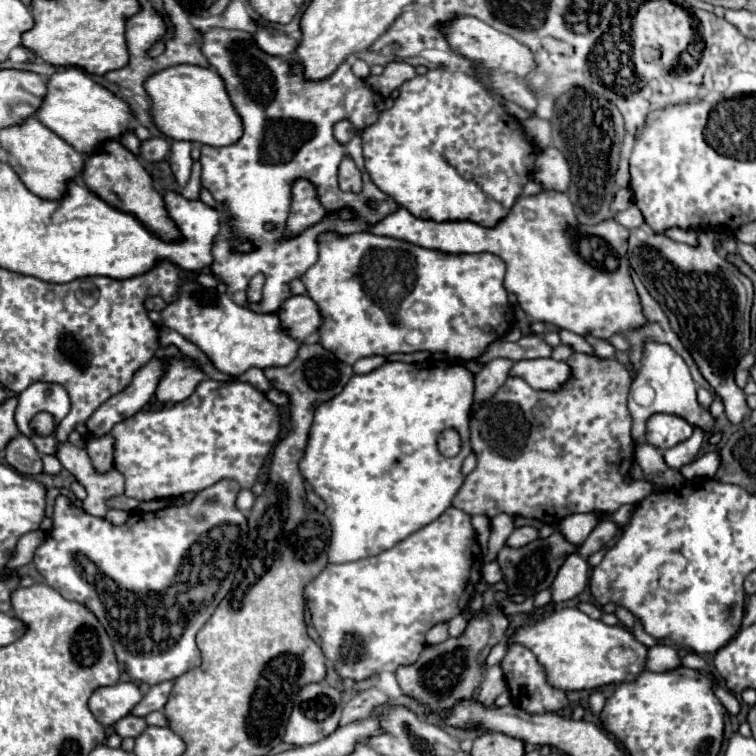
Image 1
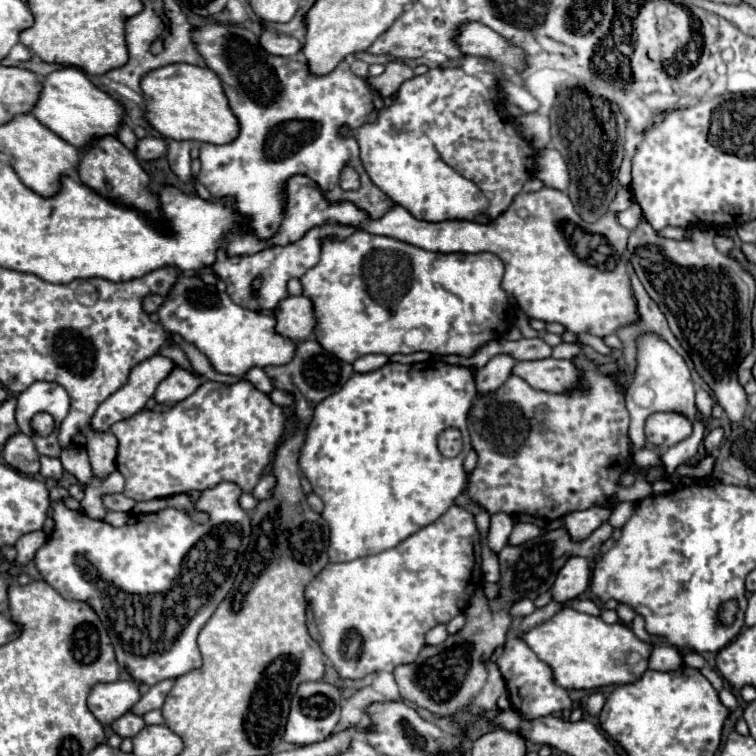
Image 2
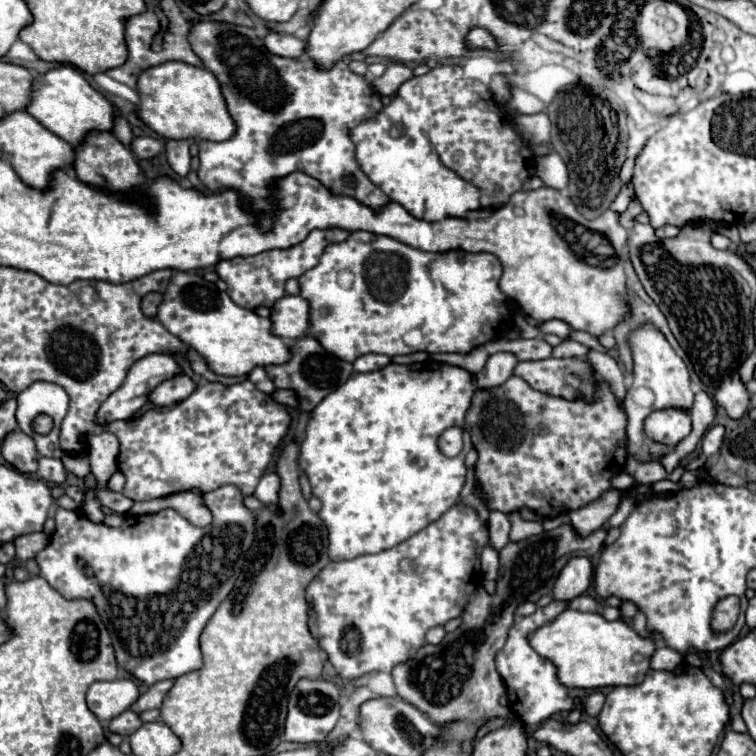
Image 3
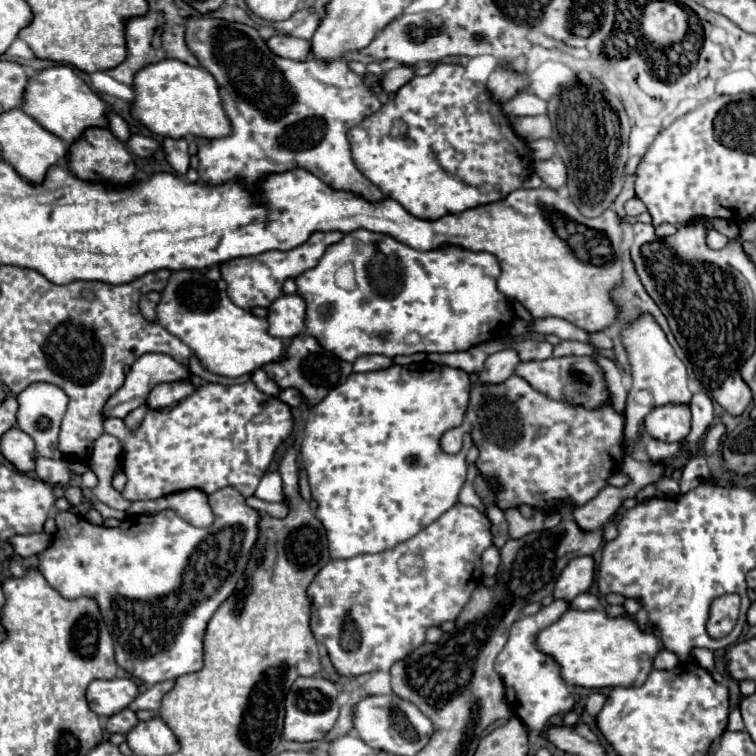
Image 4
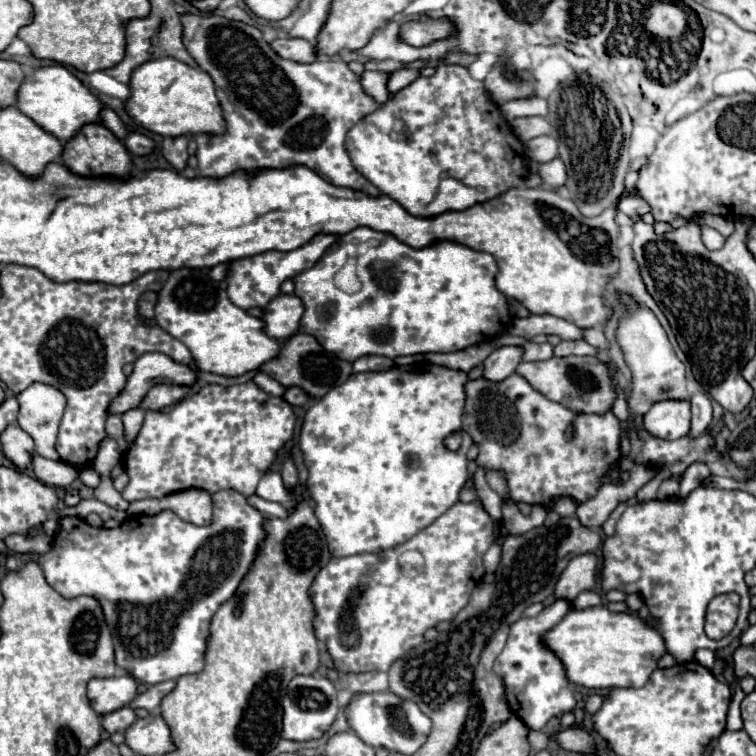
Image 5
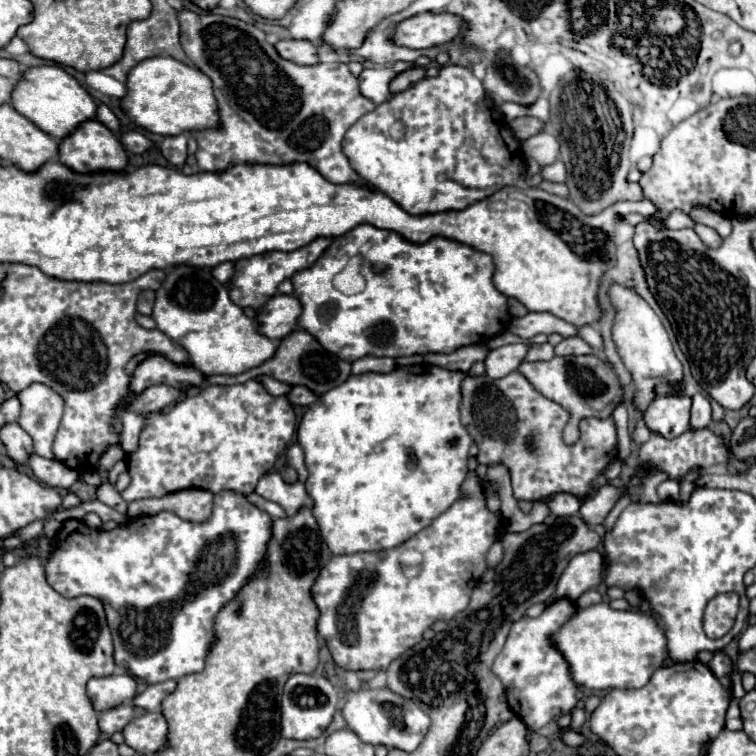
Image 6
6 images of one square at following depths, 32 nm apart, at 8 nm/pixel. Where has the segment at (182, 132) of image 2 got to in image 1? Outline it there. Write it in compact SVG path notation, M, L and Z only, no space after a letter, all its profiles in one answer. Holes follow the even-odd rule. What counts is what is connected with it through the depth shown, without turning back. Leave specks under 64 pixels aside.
M178 64L148 76L144 88L150 98L152 122L164 136L208 146L230 146L240 140L244 130L242 120L232 108L224 82L216 70Z

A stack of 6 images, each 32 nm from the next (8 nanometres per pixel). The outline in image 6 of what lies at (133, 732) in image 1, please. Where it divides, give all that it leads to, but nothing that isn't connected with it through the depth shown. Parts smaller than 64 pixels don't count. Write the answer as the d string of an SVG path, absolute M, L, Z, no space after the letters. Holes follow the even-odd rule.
M120 704L116 708L108 708L98 712L98 726L104 734L114 734L122 730L134 718L134 710L130 704Z

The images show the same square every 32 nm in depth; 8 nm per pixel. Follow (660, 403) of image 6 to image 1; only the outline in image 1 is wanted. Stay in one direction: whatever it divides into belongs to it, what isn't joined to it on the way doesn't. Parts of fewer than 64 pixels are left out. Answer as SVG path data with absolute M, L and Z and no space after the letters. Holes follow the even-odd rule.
M654 414L646 424L646 442L662 452L692 436L692 424L676 414Z

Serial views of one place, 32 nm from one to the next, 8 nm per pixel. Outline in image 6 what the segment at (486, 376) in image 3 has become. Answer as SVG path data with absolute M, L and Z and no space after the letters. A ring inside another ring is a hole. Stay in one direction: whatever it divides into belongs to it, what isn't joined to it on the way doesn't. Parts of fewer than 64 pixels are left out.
M518 342L518 344L506 344L496 350L490 350L490 354L484 360L486 374L490 378L502 378L510 374L520 366L528 348L530 348L530 342Z

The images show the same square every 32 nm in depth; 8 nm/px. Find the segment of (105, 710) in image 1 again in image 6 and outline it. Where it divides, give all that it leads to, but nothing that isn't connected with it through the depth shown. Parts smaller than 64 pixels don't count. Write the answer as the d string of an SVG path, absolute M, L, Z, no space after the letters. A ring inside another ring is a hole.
M112 674L104 678L92 678L86 690L94 710L102 712L130 702L136 694L136 680L130 674Z

